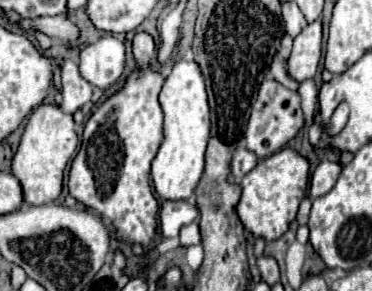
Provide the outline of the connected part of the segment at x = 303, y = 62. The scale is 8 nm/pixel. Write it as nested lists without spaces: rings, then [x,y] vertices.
[[[322,21],[310,23],[296,39],[292,53],[286,61],[286,73],[296,81],[306,81],[316,75],[316,65],[320,61],[322,43]]]

